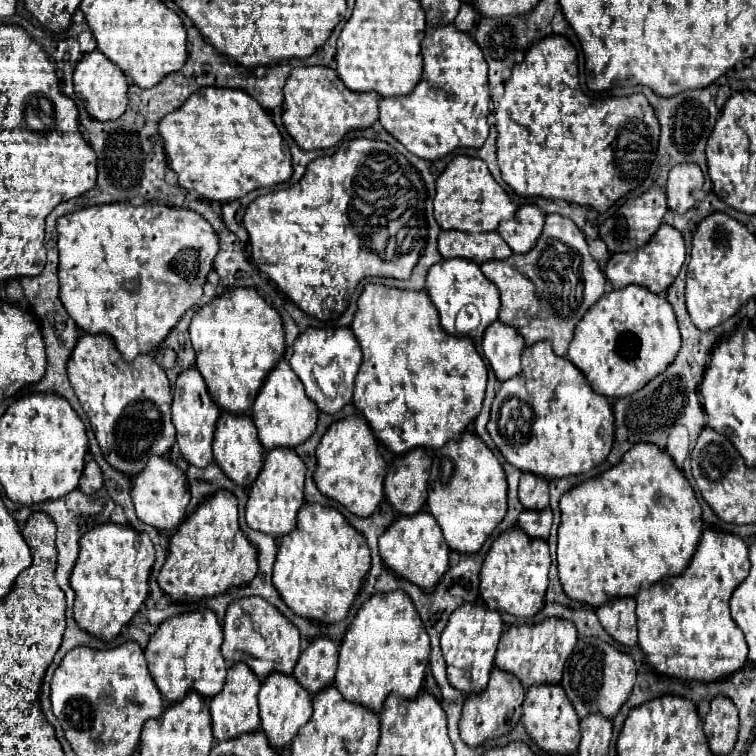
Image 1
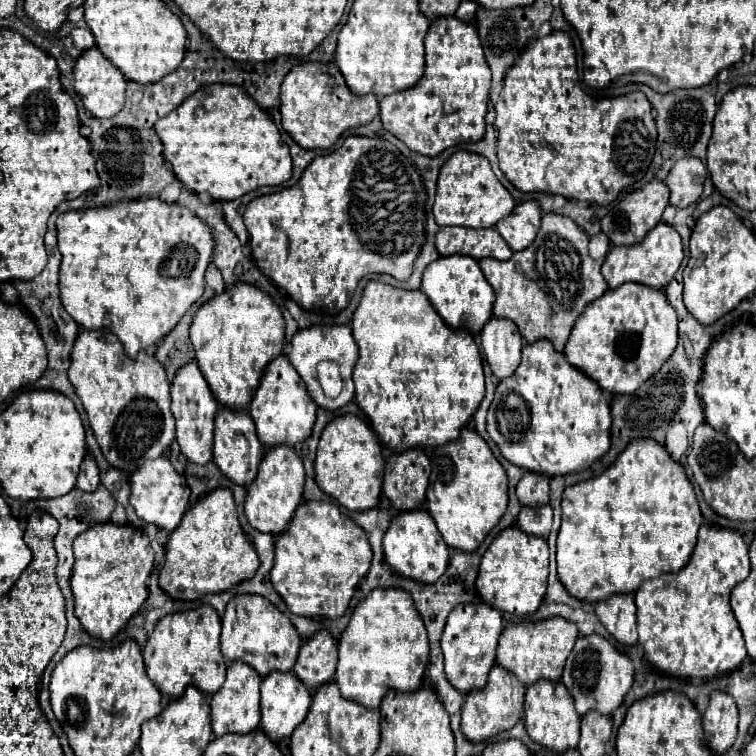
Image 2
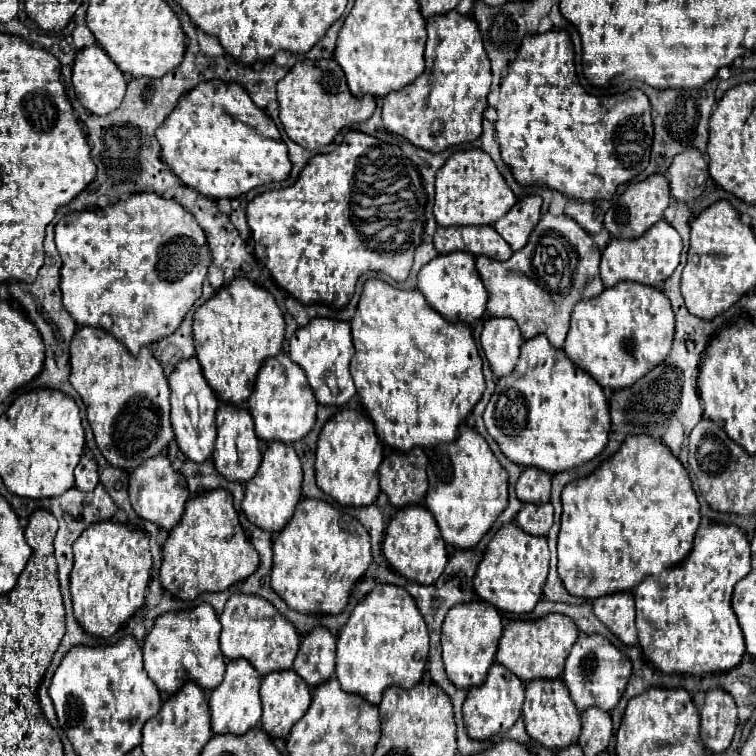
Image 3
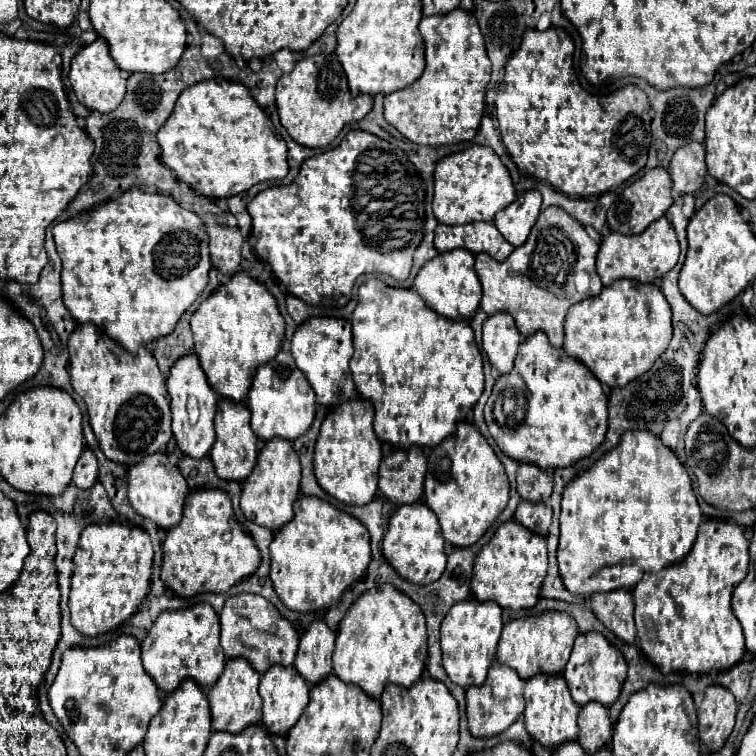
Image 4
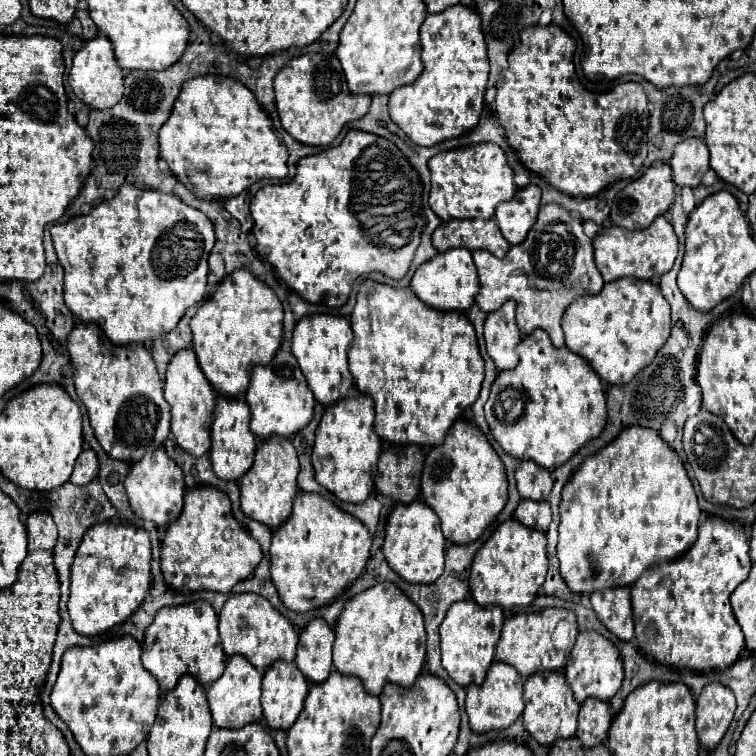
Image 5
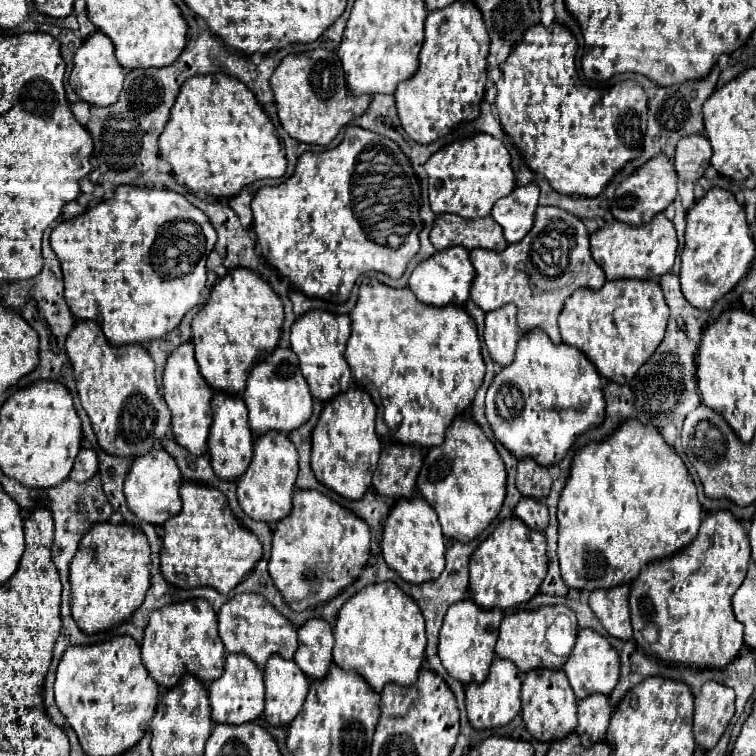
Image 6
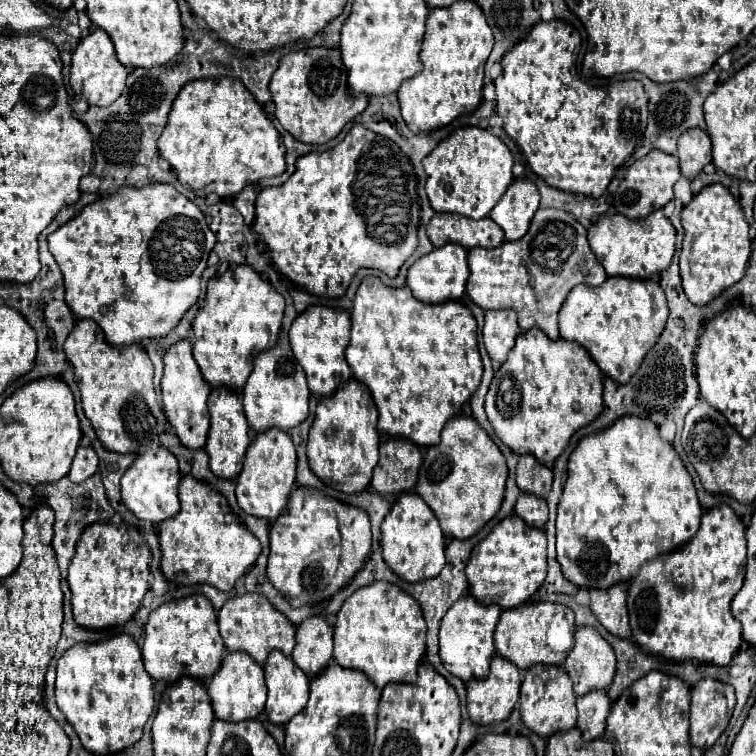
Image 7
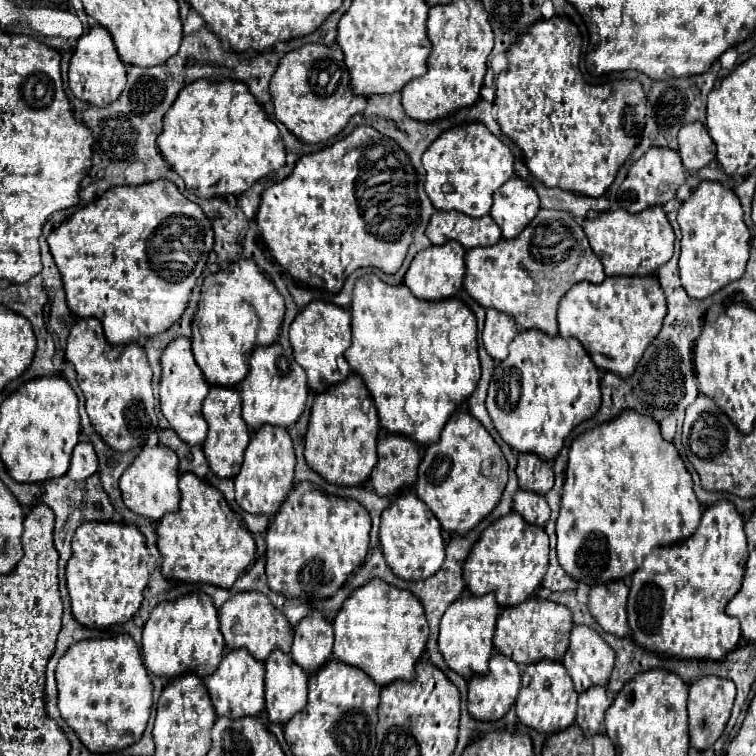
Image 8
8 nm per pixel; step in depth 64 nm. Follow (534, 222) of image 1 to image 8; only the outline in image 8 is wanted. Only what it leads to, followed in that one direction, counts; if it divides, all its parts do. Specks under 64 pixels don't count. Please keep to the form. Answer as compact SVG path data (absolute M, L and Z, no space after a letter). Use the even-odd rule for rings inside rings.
M512 176L498 192L490 216L500 226L504 238L516 238L540 210L540 198L522 178Z

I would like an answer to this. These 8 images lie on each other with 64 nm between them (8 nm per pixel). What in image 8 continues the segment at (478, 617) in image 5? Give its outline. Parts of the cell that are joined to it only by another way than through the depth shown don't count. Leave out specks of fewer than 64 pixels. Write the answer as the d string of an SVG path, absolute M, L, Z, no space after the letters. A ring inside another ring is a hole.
M494 594L484 596L462 596L450 608L444 612L440 620L440 652L446 660L446 664L458 672L460 676L466 676L466 680L474 674L486 674L488 658L494 652L494 626L496 618L500 614L500 606L494 598Z

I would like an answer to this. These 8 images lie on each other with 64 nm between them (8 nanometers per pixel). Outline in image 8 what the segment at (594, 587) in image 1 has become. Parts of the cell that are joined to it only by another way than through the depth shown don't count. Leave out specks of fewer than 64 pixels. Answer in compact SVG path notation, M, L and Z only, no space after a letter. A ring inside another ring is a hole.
M624 410L614 420L580 434L572 442L568 454L560 516L556 522L556 550L560 566L574 580L592 586L630 576L652 548L676 544L678 540L692 536L698 528L702 506L694 496L692 476L688 474L676 446L662 438L660 426L654 418L642 416L634 410Z

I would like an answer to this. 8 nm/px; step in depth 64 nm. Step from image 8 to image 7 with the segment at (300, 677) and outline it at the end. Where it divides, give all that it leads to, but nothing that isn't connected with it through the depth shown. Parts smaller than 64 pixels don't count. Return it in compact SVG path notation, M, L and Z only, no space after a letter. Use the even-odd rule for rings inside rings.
M274 650L266 664L266 714L272 724L286 724L308 702L308 676L292 662L292 658Z

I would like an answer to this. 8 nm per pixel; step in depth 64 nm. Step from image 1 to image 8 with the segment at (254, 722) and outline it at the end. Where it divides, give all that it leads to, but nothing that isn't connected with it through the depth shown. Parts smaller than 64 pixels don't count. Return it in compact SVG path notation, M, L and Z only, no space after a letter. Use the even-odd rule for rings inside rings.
M242 648L230 650L222 658L218 670L204 678L204 684L210 692L218 716L230 716L230 718L256 716L264 708L264 664Z

